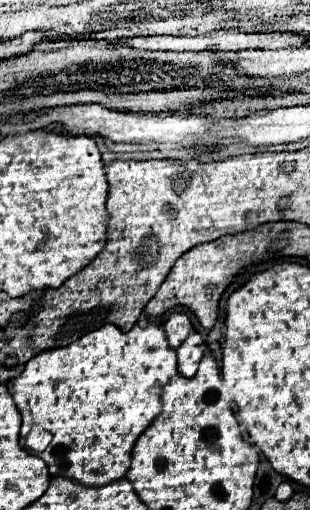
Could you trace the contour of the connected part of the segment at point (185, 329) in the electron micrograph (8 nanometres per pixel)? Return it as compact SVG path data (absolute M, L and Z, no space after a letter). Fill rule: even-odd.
M174 311L174 313L170 313L170 317L164 323L164 331L168 337L168 345L172 345L172 349L176 349L180 345L180 341L184 341L188 337L188 333L192 331L192 323L186 313Z

